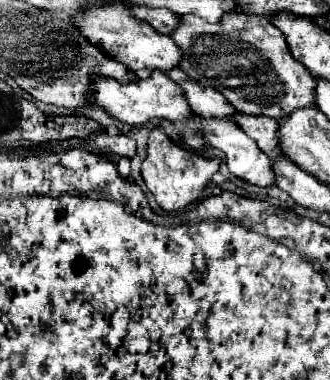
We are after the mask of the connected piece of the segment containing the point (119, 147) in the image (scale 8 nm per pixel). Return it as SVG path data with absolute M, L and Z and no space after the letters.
M119 134L119 136L113 138L113 146L111 146L111 150L113 150L115 154L119 154L119 156L133 158L133 156L135 156L135 140L133 140L131 136L123 136L123 134Z

